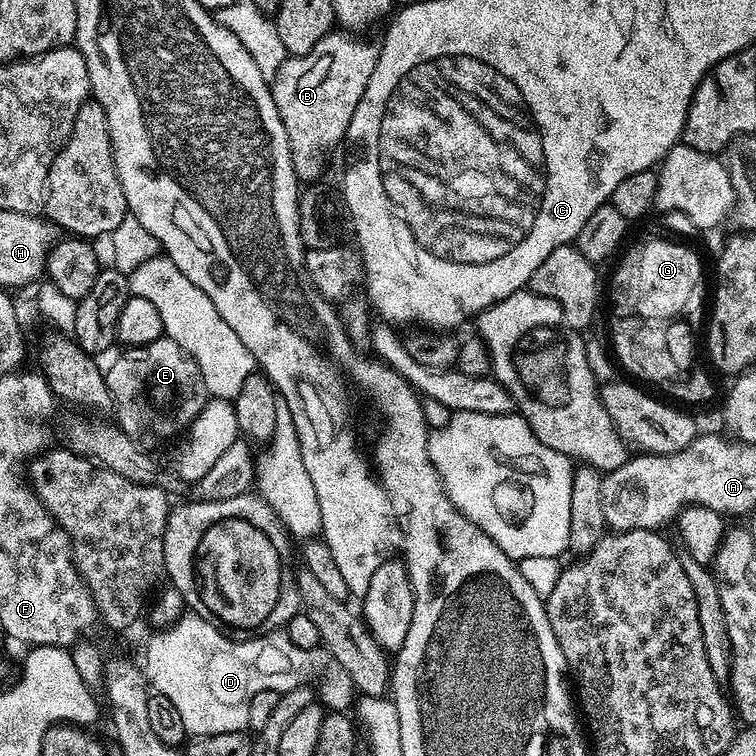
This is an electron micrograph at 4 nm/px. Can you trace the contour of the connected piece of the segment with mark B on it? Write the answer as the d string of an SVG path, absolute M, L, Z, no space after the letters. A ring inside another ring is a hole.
M334 30L324 36L322 42L310 54L288 56L287 60L282 62L276 76L270 80L274 106L278 106L278 114L286 126L296 178L305 185L312 186L317 183L315 180L323 174L324 167L328 164L328 151L338 147L342 142L345 143L348 127L354 118L354 110L358 110L358 102L370 82L370 74L374 74L377 45L363 44L360 40L363 39Z

